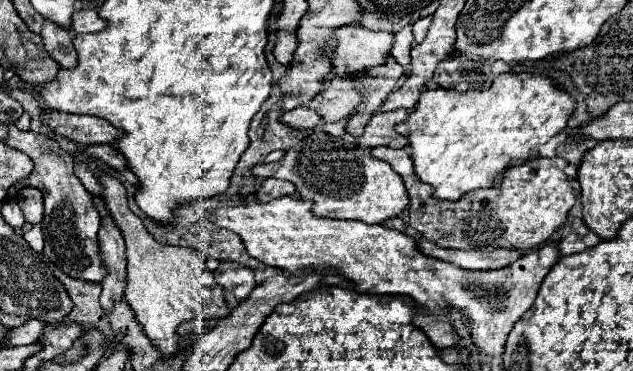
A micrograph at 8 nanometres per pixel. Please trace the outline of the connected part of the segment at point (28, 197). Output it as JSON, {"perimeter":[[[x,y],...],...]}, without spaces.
{"perimeter":[[[26,187],[18,193],[18,205],[26,217],[28,223],[40,223],[42,215],[44,215],[44,199],[40,189],[36,187]]]}

